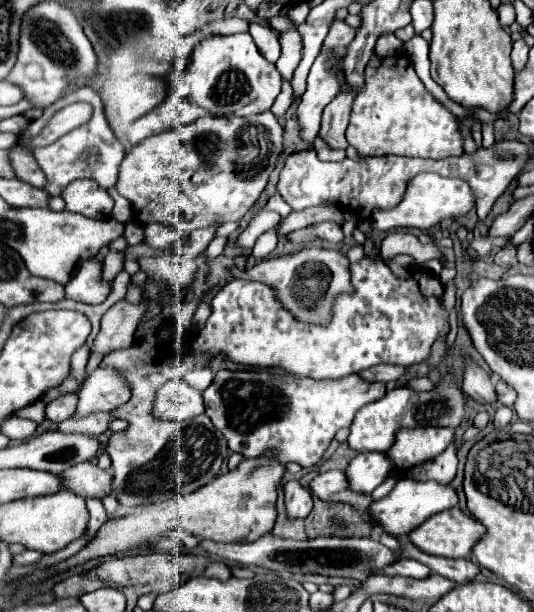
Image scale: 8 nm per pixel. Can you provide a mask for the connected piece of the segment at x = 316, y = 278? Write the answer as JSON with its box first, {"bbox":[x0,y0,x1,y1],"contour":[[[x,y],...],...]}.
{"bbox":[230,246,352,324],"contour":[[[308,246],[308,248],[302,248],[292,254],[262,260],[260,264],[256,264],[248,270],[231,267],[230,271],[236,278],[258,280],[258,282],[264,282],[264,284],[276,288],[280,302],[292,314],[300,316],[302,320],[312,320],[314,324],[324,324],[324,320],[328,320],[328,312],[330,312],[332,300],[336,294],[352,290],[350,276],[348,276],[348,260],[340,250],[332,250],[332,248]]]}

